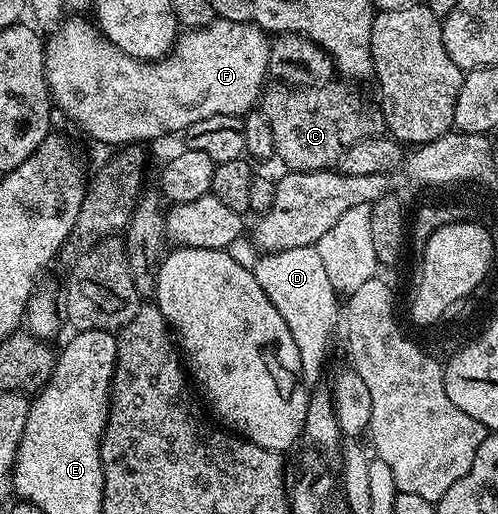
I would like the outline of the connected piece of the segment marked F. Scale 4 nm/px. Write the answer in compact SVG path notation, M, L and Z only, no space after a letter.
M68 17L62 23L61 29L55 32L60 32L60 34L55 34L52 38L48 37L45 42L45 72L47 73L47 86L51 89L51 101L58 109L60 106L89 137L96 138L97 141L104 142L107 146L122 148L128 144L148 144L147 142L153 141L154 138L163 138L166 134L177 133L178 130L179 133L186 132L193 124L197 124L197 120L209 120L209 116L246 115L260 101L265 89L265 83L269 78L267 65L269 64L269 52L271 51L271 38L267 31L257 28L253 24L216 17L215 22L208 26L184 29L179 37L175 39L175 47L159 61L143 62L140 58L134 58L125 52L121 52L112 42L103 37L100 29L92 21L89 21L89 23L83 18L70 18Z

